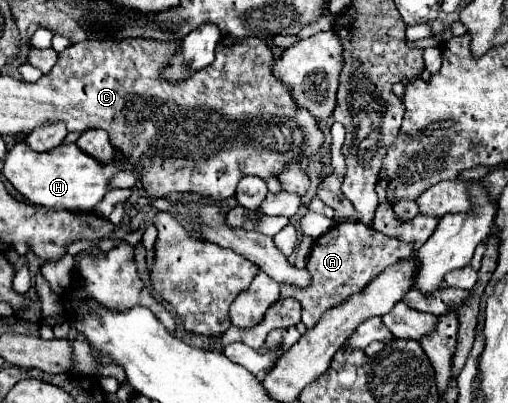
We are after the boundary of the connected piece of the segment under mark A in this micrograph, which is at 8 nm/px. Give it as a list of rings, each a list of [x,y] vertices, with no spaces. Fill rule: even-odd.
[[[358,222],[336,224],[328,234],[320,236],[312,244],[312,252],[310,252],[308,266],[306,266],[306,270],[312,274],[312,284],[308,288],[292,288],[292,286],[282,284],[280,300],[284,300],[286,296],[298,296],[302,304],[302,312],[310,314],[310,328],[312,328],[328,308],[364,290],[368,280],[376,278],[386,266],[396,264],[402,258],[408,258],[412,254],[412,248],[414,246],[408,242],[388,238]]]

